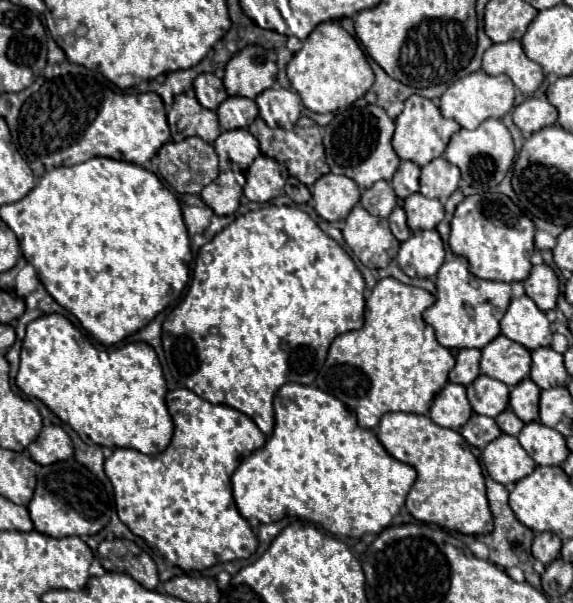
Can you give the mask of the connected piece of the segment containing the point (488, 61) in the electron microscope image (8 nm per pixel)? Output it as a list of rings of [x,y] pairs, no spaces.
[[[506,41],[492,45],[484,53],[482,69],[488,75],[502,75],[502,73],[508,75],[526,97],[530,97],[544,79],[542,67],[526,57],[520,41]]]

